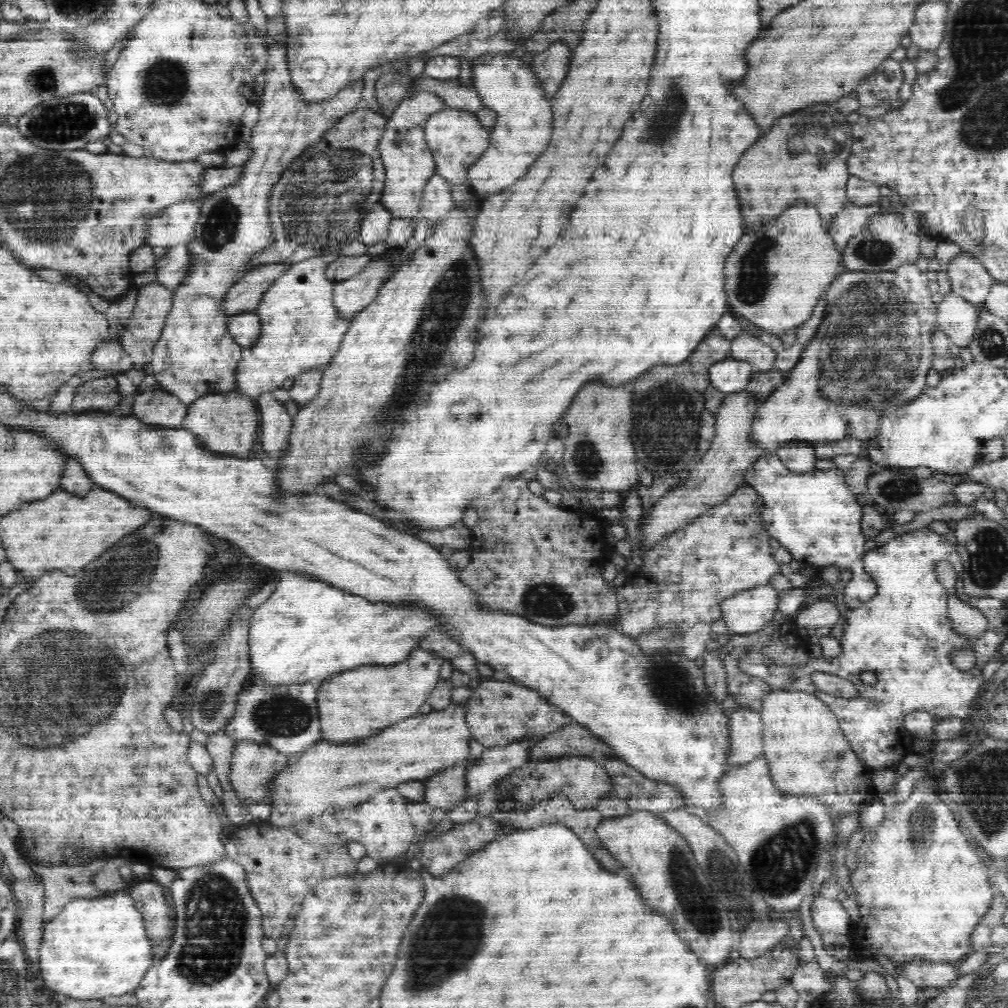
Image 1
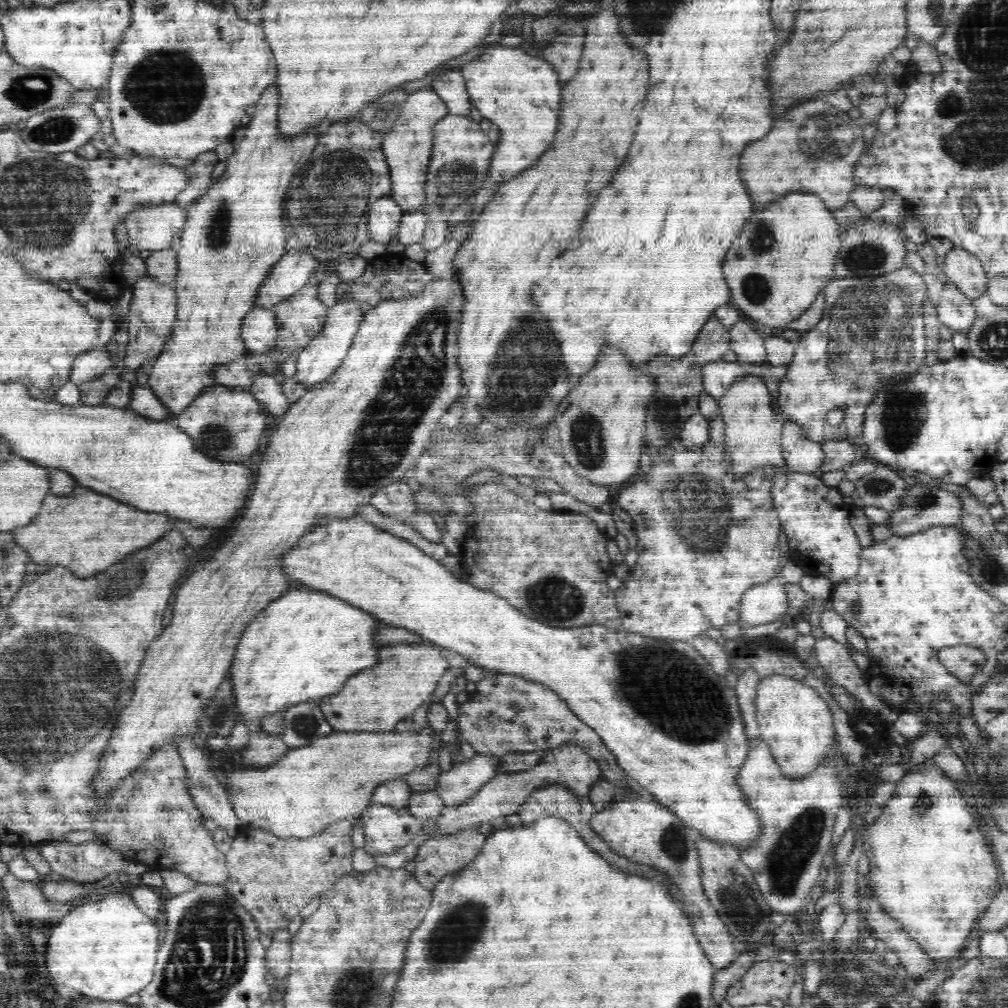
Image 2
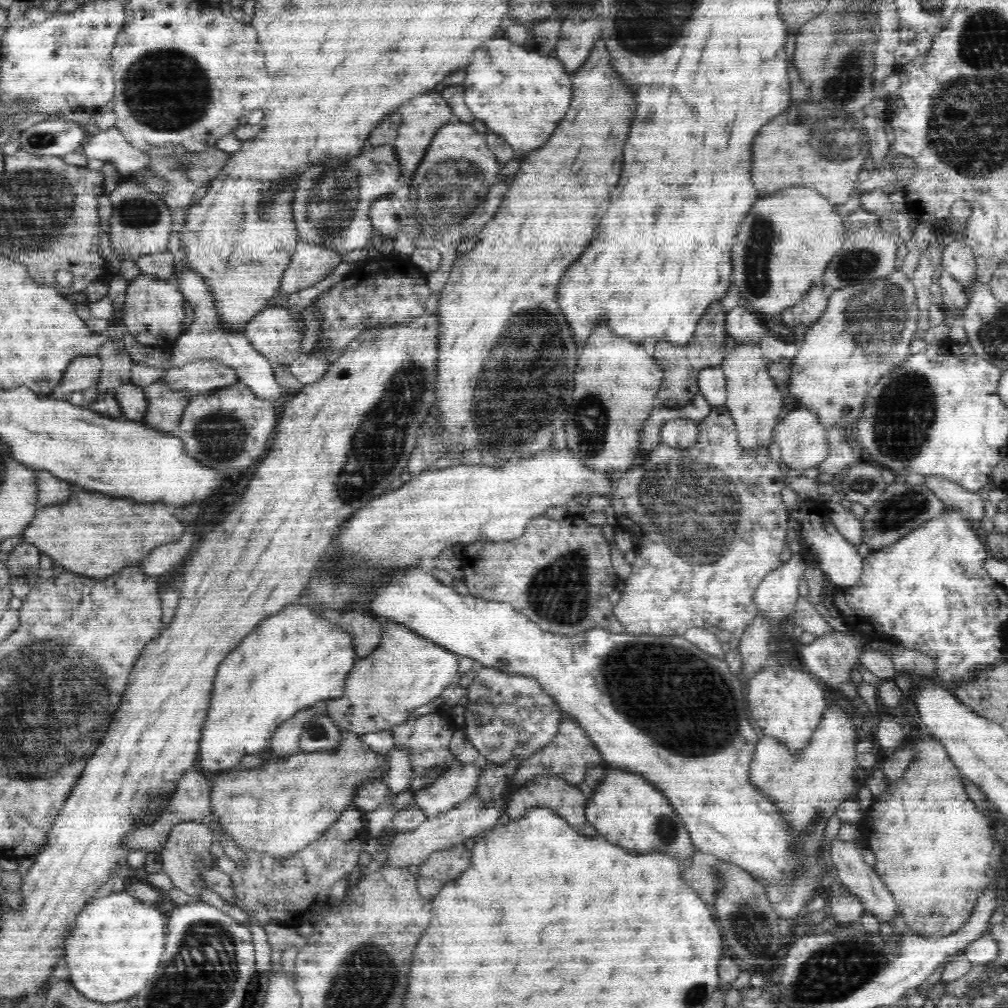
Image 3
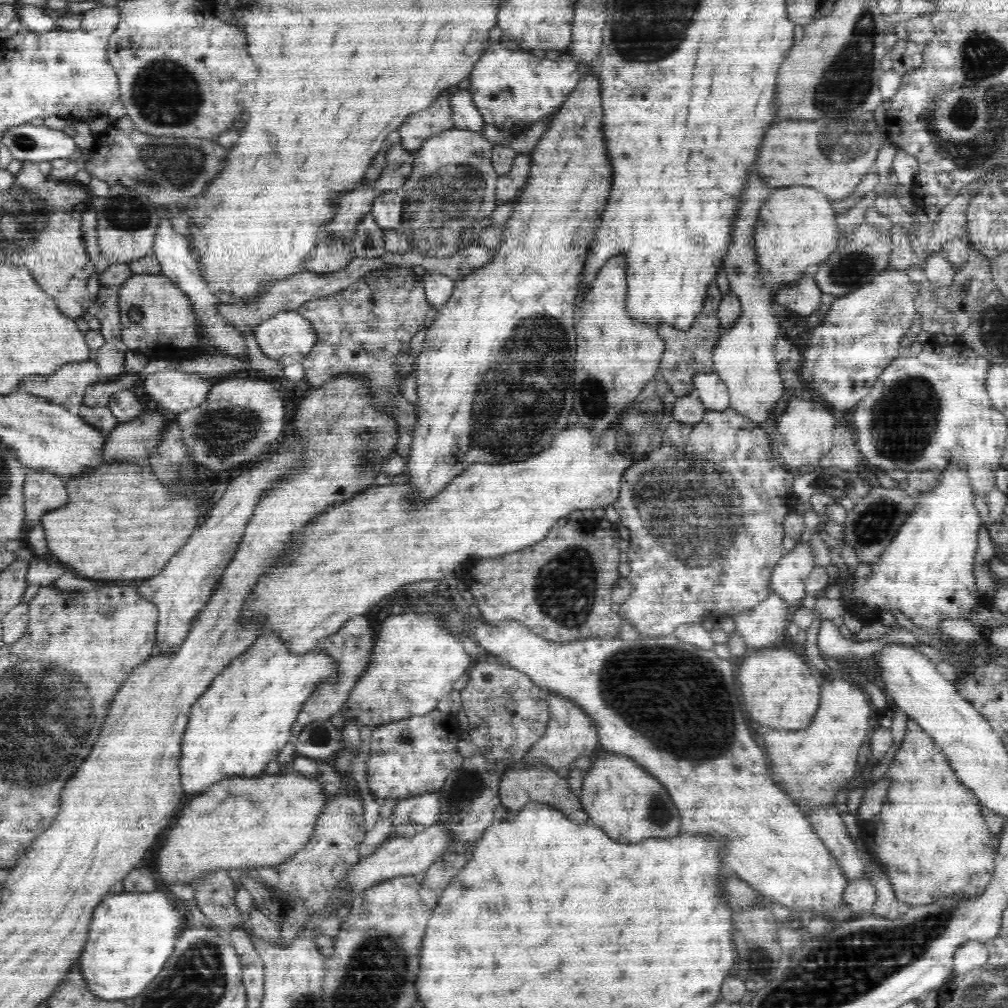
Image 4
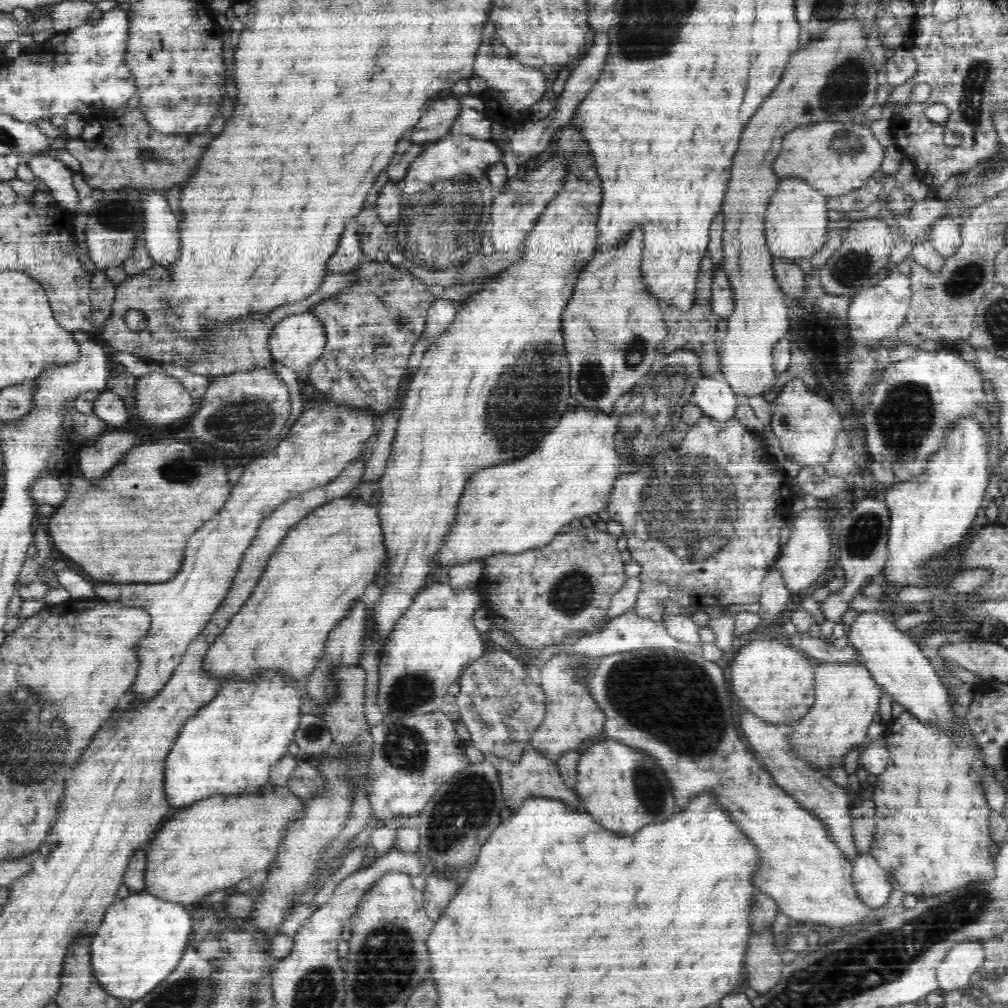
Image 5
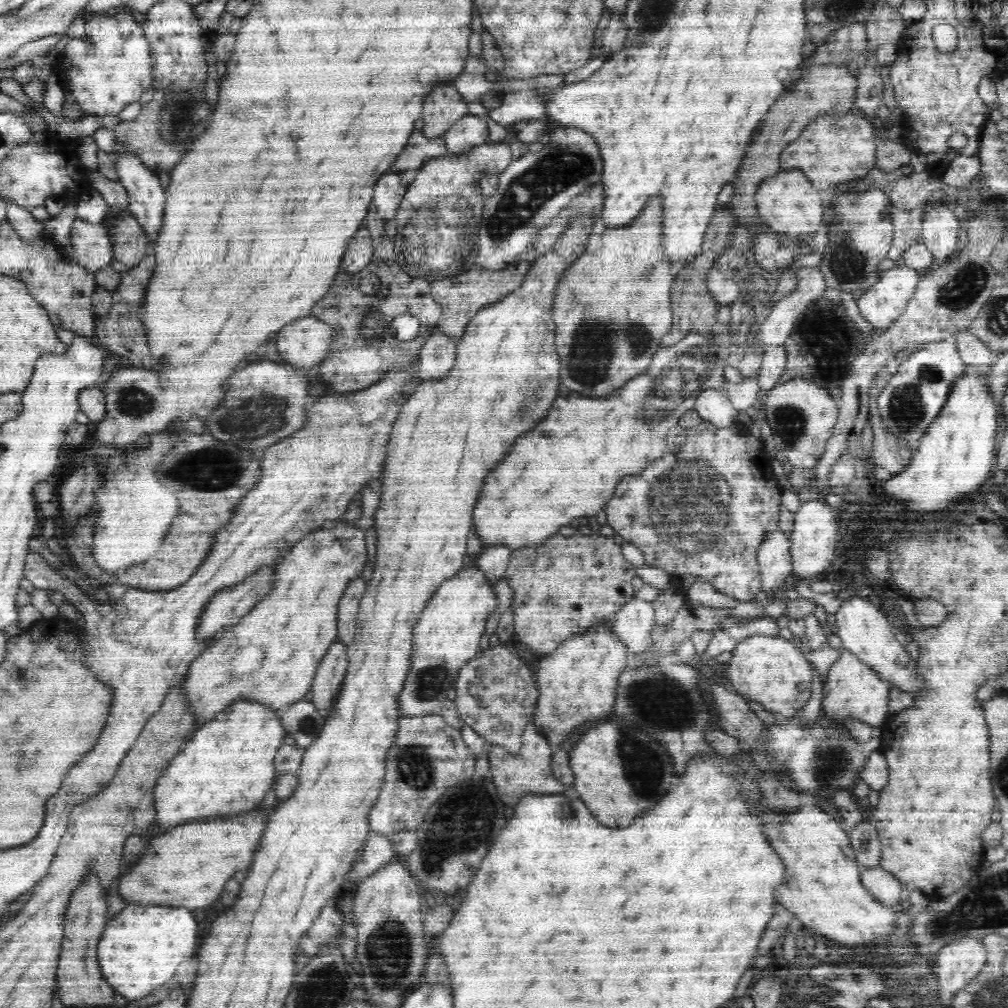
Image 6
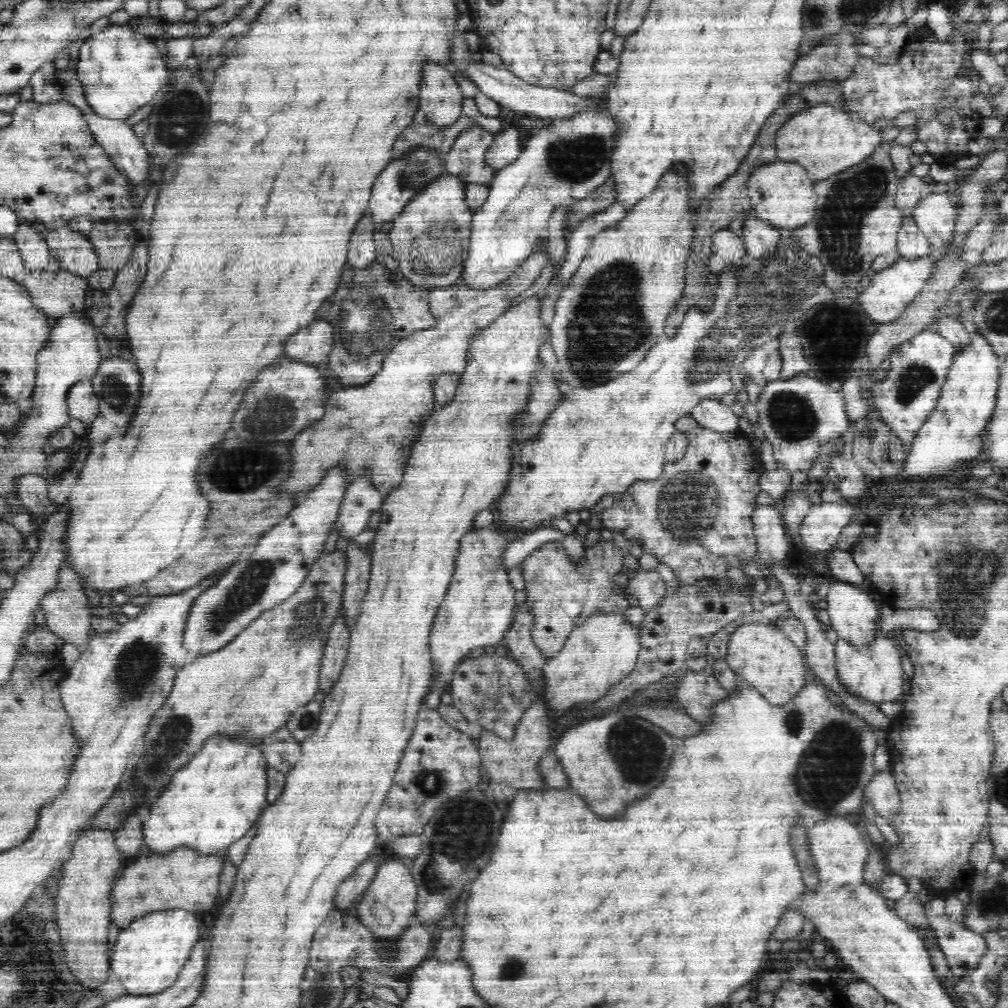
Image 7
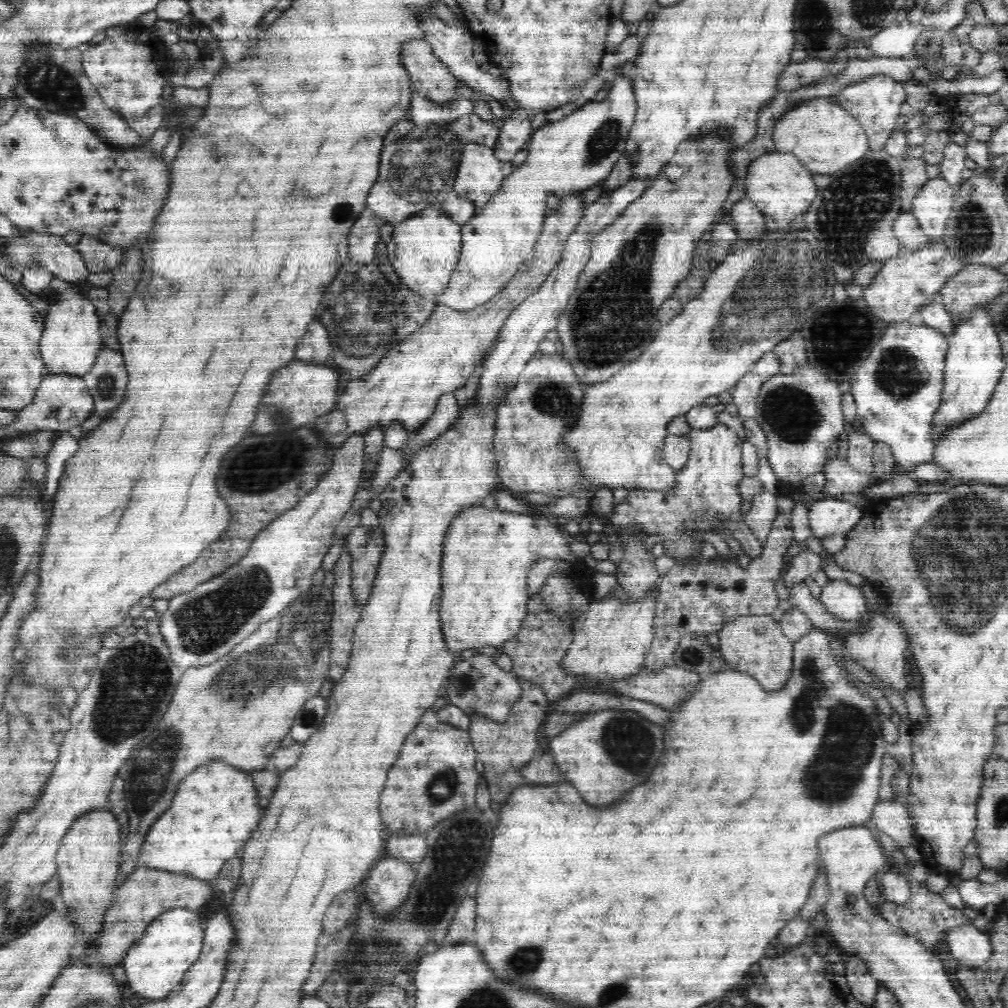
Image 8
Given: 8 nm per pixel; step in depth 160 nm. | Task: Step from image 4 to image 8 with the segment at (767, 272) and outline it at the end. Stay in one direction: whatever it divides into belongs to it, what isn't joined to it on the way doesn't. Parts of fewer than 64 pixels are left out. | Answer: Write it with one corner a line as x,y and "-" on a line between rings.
778,151
761,156
750,163
745,180
746,198
750,199
764,216
770,216
781,223
802,222
804,214
816,200
816,184
812,176
794,154
779,153

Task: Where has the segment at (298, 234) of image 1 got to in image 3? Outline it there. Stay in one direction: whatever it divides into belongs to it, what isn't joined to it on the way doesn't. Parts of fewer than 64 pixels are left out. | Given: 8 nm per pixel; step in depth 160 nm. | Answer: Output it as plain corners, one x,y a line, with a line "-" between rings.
366,142
360,158
326,158
320,166
302,174
298,190
294,190
292,212
300,240
342,255
370,247
374,234
369,215
372,203
380,197
406,192
407,188
392,145
374,148

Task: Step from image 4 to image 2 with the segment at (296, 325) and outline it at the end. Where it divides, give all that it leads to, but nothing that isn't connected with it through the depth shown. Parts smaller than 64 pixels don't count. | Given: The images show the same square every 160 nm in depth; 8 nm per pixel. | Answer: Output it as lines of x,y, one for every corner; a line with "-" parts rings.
255,306
243,316
241,337
248,352
262,354
270,351
276,335
278,329
275,327
275,316
270,307

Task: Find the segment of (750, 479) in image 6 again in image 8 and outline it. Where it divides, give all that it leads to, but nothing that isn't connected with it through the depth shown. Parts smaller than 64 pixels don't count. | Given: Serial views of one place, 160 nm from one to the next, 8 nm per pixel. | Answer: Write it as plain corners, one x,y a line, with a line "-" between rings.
716,423
710,428
702,430
691,429
688,434
691,442
691,450
686,466
675,473
675,483
671,490
630,489
626,498
620,502
604,519
608,526
616,525
621,528
631,525
649,535
650,538
658,538
658,546
662,546
662,554
670,557
675,566
697,565
704,561
706,546
710,546
708,540
704,540
702,532
711,532
722,538
722,542
730,542
734,534
726,528
724,520
732,520
746,524
746,510
742,510
742,502
746,502
738,492
737,484
742,480
741,448
743,441
734,430
723,423

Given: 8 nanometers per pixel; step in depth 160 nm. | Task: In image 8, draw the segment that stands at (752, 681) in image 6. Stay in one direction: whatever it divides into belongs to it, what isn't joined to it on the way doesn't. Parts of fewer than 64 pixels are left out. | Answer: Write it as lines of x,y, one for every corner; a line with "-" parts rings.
744,615
736,620
727,622
717,631
719,636
720,658
725,660
734,671
748,674
754,678
762,688
769,693
782,690
790,677
793,676
793,641
791,641
782,630
779,621
771,615

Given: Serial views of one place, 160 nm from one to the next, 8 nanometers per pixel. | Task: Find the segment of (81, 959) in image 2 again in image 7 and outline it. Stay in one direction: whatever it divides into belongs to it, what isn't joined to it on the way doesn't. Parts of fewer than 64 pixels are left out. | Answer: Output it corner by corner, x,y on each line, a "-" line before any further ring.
184,909
154,911
134,920
136,922
128,923
126,930
119,932
111,969
128,994
158,994
174,984
182,966
188,962
200,938
200,922
193,912

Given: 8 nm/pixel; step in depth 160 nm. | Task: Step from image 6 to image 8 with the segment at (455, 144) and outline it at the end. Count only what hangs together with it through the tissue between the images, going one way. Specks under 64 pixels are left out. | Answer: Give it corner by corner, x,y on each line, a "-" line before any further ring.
468,142
459,156
452,195
473,200
478,213
488,200
497,196
502,180
510,175
510,165
510,162
496,159
493,147

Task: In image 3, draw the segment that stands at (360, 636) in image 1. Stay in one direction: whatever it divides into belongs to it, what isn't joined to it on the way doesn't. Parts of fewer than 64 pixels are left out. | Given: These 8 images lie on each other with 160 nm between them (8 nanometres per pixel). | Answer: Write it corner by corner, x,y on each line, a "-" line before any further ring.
290,604
266,618
258,624
258,628
255,627
243,638
238,648
218,668
211,704
208,706
208,720
204,722
201,734
198,765
213,776
241,767
240,762
246,754
254,756
266,751
272,734
282,722
292,718
299,710
342,695
346,678
357,666
357,662
349,632
335,622
316,616
306,606

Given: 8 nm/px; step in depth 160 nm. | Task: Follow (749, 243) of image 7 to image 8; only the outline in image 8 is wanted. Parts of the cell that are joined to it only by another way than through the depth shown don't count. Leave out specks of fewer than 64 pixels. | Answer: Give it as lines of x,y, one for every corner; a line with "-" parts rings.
740,199
736,202
730,210
730,216
732,216
732,225
737,230
740,241
749,241
750,239
761,237
764,233
768,233
765,229
764,213
750,199

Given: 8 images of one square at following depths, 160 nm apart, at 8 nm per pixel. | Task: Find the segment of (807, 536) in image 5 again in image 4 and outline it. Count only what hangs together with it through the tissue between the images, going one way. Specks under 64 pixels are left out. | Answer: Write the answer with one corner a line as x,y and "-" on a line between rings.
797,541
794,550
784,553
773,569
770,590
792,607
806,597
804,581
815,568
814,552
809,544

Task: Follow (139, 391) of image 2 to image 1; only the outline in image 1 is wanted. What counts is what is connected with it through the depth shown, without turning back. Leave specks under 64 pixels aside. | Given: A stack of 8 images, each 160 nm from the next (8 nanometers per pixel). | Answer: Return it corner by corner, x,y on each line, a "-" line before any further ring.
159,386
147,388
135,394
132,414
135,420
156,428
182,429
189,405
177,395
164,391

